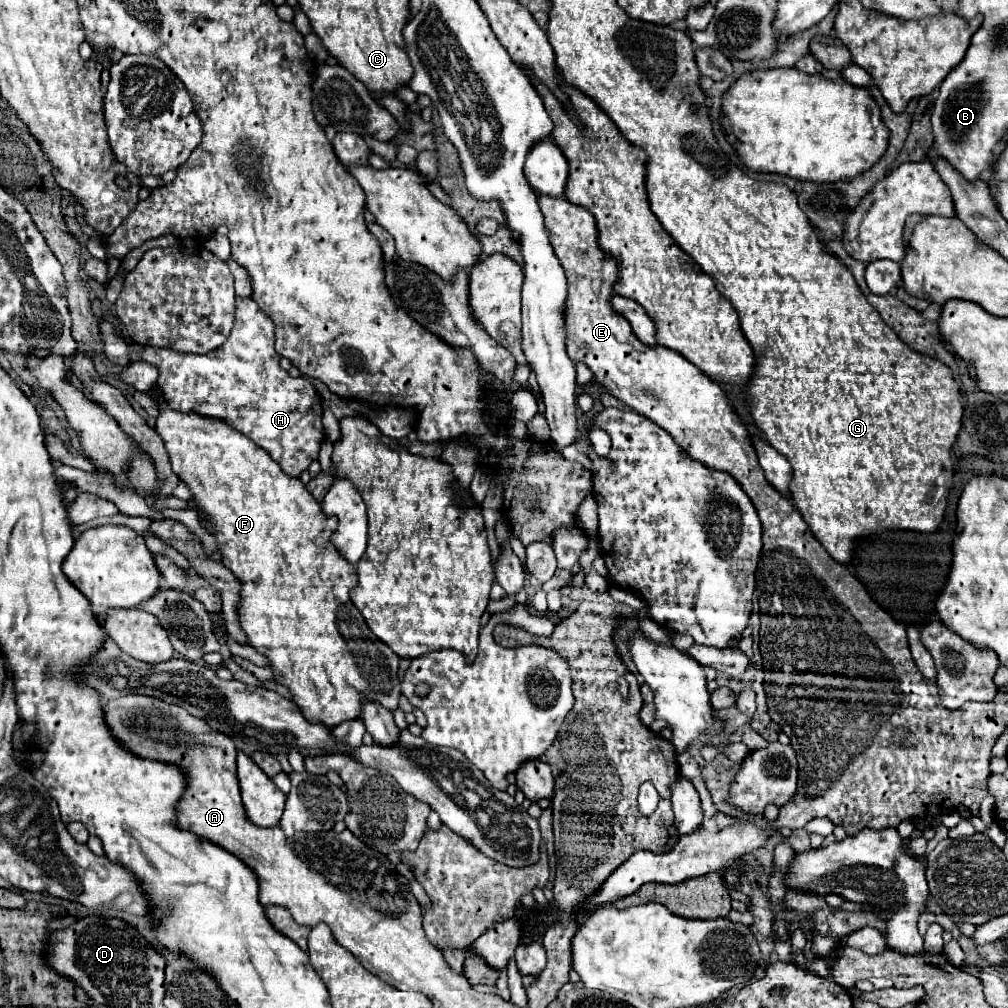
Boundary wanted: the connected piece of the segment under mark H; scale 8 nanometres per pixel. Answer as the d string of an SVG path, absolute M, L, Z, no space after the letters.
M238 297L232 333L216 353L194 355L146 347L142 359L158 367L158 387L174 411L222 419L268 451L286 475L300 477L318 459L324 441L320 393L308 379L292 379L280 369L280 355L274 349L274 323L250 297Z

